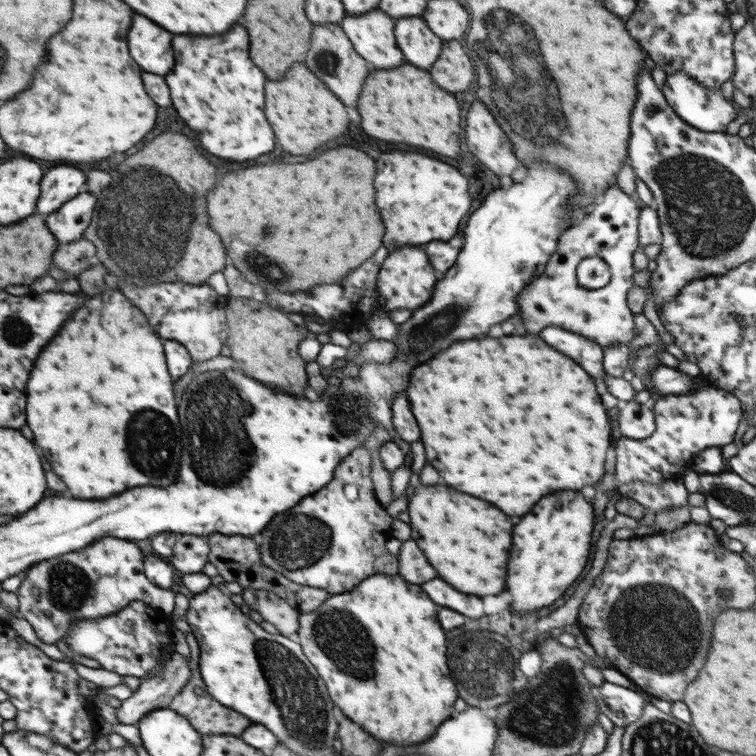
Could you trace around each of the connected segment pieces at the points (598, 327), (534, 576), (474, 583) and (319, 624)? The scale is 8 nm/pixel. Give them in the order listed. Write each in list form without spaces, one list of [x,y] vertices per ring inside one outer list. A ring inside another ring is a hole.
[[[617,184],[597,198],[580,217],[578,224],[559,236],[557,252],[549,258],[543,274],[532,282],[519,298],[519,320],[527,332],[537,334],[545,326],[558,326],[580,334],[602,349],[616,342],[628,342],[633,337],[632,311],[626,305],[631,290],[631,254],[637,248],[637,204]],[[590,256],[601,258],[610,270],[609,283],[597,290],[586,290],[577,284],[575,266]]]
[[[555,492],[549,496],[543,496],[539,500],[539,506],[531,510],[531,514],[523,516],[515,526],[515,554],[511,554],[511,586],[507,586],[507,592],[511,594],[511,608],[519,615],[530,610],[537,610],[553,604],[567,587],[579,576],[583,570],[589,546],[591,546],[591,532],[593,532],[593,512],[591,506],[581,498],[581,492]]]
[[[417,486],[403,515],[411,526],[411,540],[437,570],[463,594],[495,596],[505,588],[505,562],[511,546],[511,520],[491,504],[459,494],[449,486]]]
[[[374,574],[370,577],[364,578],[358,582],[349,592],[334,594],[327,597],[327,602],[323,601],[323,606],[319,605],[319,610],[312,610],[311,612],[298,614],[298,630],[299,644],[301,644],[302,651],[305,653],[307,660],[315,668],[318,674],[323,674],[323,678],[327,680],[327,690],[331,690],[331,703],[335,702],[335,706],[339,706],[339,710],[353,720],[355,724],[363,726],[367,734],[371,734],[373,738],[377,738],[381,744],[395,743],[398,745],[420,743],[427,740],[433,730],[445,720],[451,718],[453,712],[453,700],[457,698],[455,692],[455,684],[449,678],[449,668],[447,668],[447,658],[445,658],[445,636],[443,630],[437,622],[437,610],[439,606],[435,606],[425,592],[421,590],[421,586],[412,585],[406,579],[401,578],[398,574]]]

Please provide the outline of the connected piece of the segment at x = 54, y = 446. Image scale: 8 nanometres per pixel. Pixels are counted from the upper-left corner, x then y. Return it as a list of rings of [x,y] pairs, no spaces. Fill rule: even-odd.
[[[118,288],[108,289],[106,292],[95,296],[87,296],[89,300],[83,308],[77,310],[65,322],[61,332],[47,344],[47,350],[39,356],[39,362],[35,364],[35,374],[31,374],[29,382],[29,426],[35,432],[35,442],[41,446],[45,458],[53,464],[55,472],[67,482],[69,490],[77,498],[111,498],[115,494],[121,494],[129,488],[135,486],[169,486],[175,482],[177,474],[180,473],[179,464],[181,464],[181,452],[183,452],[183,428],[179,420],[179,410],[175,402],[175,390],[173,390],[173,377],[170,373],[168,360],[166,357],[166,347],[164,338],[156,331],[147,318],[147,315]]]

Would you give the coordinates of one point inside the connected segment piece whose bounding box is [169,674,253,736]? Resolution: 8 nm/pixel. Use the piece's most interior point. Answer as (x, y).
(208, 716)

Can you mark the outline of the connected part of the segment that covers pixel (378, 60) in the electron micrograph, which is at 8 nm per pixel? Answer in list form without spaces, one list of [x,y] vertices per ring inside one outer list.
[[[373,9],[369,13],[346,15],[339,22],[342,30],[347,30],[354,50],[373,68],[385,70],[403,64],[401,48],[394,38],[394,19],[382,10]]]

